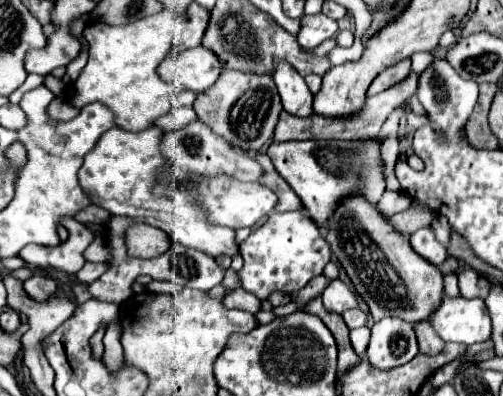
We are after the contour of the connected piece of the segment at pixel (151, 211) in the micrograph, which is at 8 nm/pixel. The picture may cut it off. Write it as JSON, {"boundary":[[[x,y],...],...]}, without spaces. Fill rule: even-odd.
{"boundary":[[[113,127],[101,135],[97,145],[93,147],[93,153],[85,155],[85,163],[79,169],[79,183],[91,197],[91,201],[103,209],[107,209],[111,215],[131,217],[131,219],[145,219],[153,217],[157,221],[163,221],[171,227],[171,237],[185,245],[199,249],[211,257],[217,255],[233,255],[237,253],[235,245],[235,231],[225,229],[219,225],[209,225],[205,221],[205,213],[201,213],[201,207],[197,203],[173,203],[167,197],[155,197],[153,185],[157,183],[157,173],[161,165],[167,163],[165,155],[161,153],[161,137],[163,129],[151,127],[139,133],[125,131],[119,127]]]}

